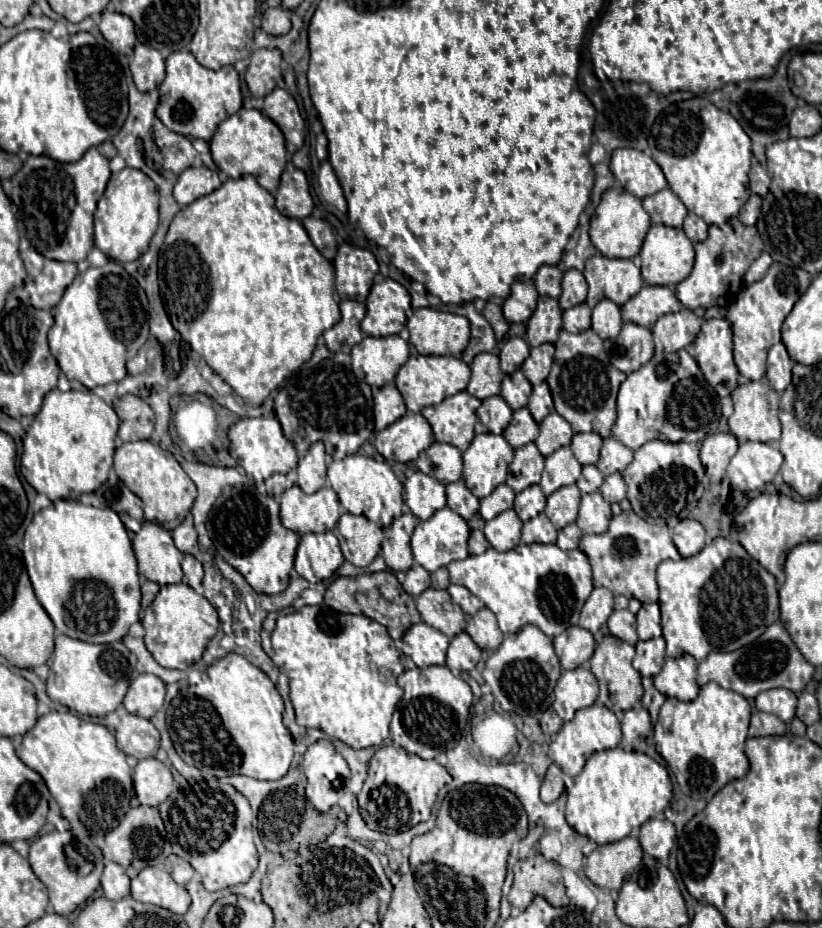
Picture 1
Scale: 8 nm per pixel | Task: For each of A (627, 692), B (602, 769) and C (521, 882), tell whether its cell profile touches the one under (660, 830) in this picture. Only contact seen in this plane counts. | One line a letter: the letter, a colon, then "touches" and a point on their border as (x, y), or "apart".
A: apart
B: touches (644, 822)
C: apart

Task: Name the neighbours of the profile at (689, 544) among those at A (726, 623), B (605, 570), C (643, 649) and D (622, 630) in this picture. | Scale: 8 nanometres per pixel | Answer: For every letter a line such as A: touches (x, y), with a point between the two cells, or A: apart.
A: touches (692, 555)
B: touches (676, 548)
C: apart
D: apart

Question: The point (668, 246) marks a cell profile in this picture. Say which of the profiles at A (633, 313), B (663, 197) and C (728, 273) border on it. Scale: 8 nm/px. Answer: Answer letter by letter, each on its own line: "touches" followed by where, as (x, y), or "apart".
A: touches (659, 284)
B: touches (667, 225)
C: touches (692, 267)

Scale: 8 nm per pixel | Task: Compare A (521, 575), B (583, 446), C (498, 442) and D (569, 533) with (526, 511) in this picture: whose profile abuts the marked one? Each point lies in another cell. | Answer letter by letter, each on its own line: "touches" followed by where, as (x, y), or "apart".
A: apart
B: apart
C: apart
D: apart

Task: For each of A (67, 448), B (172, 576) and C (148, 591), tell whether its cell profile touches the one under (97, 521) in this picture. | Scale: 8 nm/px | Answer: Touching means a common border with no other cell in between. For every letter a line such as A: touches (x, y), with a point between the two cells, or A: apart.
A: touches (64, 498)
B: touches (134, 556)
C: touches (141, 595)

